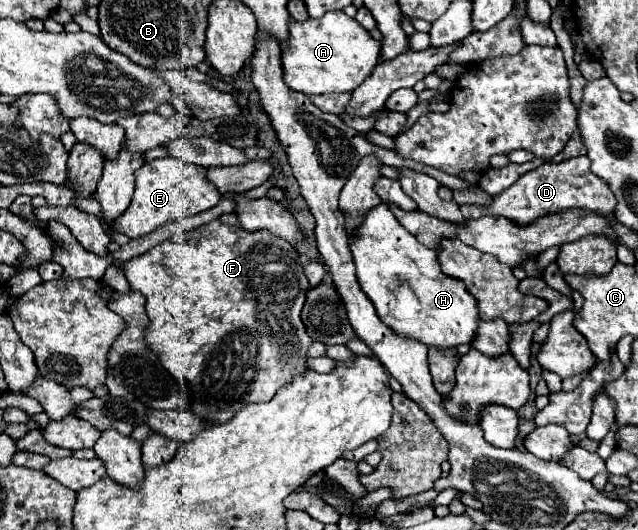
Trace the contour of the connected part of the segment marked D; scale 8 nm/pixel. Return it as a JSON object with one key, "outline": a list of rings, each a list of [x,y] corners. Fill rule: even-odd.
{"outline":[[[578,156],[564,162],[544,162],[536,170],[530,170],[522,174],[510,188],[504,192],[492,196],[490,204],[462,204],[460,212],[466,218],[482,218],[482,216],[504,216],[508,220],[514,220],[518,226],[526,226],[536,222],[542,216],[548,214],[560,214],[568,208],[582,208],[586,212],[596,212],[600,216],[606,216],[614,210],[614,194],[610,192],[608,184],[604,184],[602,178],[594,176],[590,170],[590,158]]]}

